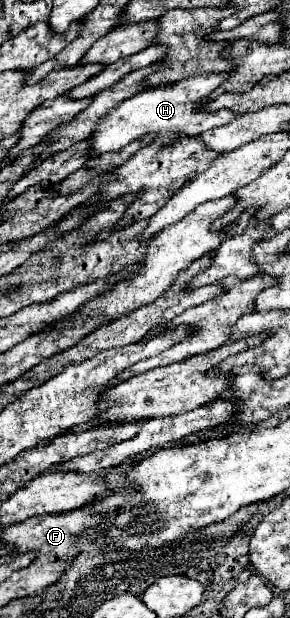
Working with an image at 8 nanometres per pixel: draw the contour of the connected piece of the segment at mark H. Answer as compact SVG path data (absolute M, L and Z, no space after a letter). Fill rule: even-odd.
M204 73L204 75L192 75L188 79L182 79L174 87L158 87L148 89L144 93L138 93L132 99L126 99L122 105L112 109L96 127L92 133L92 155L102 155L108 151L120 151L128 143L142 139L148 133L156 133L164 143L170 141L174 133L188 133L190 137L198 137L200 133L226 125L238 117L238 113L230 109L220 111L204 111L202 99L206 99L214 89L222 85L222 81L228 79L228 73Z

